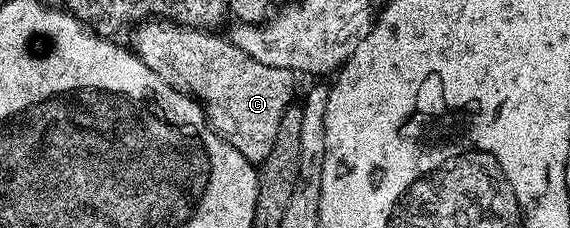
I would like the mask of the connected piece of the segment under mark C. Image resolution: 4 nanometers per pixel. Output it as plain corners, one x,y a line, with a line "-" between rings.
150,21
142,29
138,35
136,54
144,61
144,65
148,65
148,69
152,69
152,73
160,76
165,83
172,85
172,89
201,103
206,112
206,122
248,162
255,165
265,162
276,145
276,135
280,133
282,119
287,111
291,110
295,72
264,65
264,61
248,57
244,49
230,42
229,38
222,36
221,39
218,33
209,33
202,29
185,29
166,21

